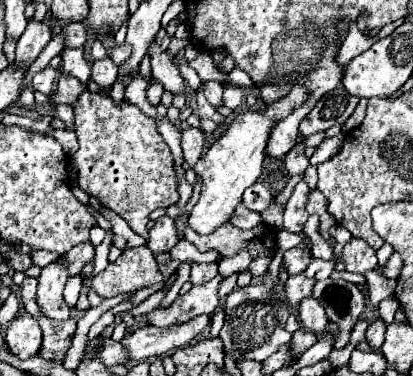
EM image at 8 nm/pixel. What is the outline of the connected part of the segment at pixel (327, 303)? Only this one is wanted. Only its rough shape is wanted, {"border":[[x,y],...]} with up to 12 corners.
{"border":[[343,278],[315,282],[313,298],[339,326],[335,348],[365,308],[365,294]]}

